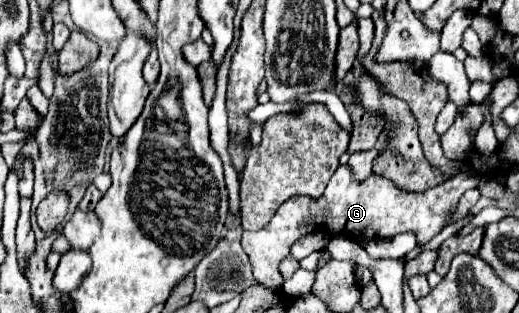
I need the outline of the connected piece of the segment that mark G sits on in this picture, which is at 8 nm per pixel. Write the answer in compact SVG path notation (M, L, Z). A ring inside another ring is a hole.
M339 166L329 180L325 194L319 200L311 200L307 196L287 200L285 204L281 204L281 208L265 228L257 232L245 230L241 236L241 246L251 260L255 280L265 288L277 290L283 284L277 266L289 254L291 244L301 236L307 236L311 232L323 232L327 236L347 234L353 240L381 240L393 238L403 232L413 232L417 236L417 244L423 246L443 230L443 224L445 220L449 220L449 214L455 208L457 200L467 190L477 188L479 178L481 176L477 172L463 172L435 188L411 194L401 192L393 182L377 174L371 174L365 182L355 182L349 166Z

